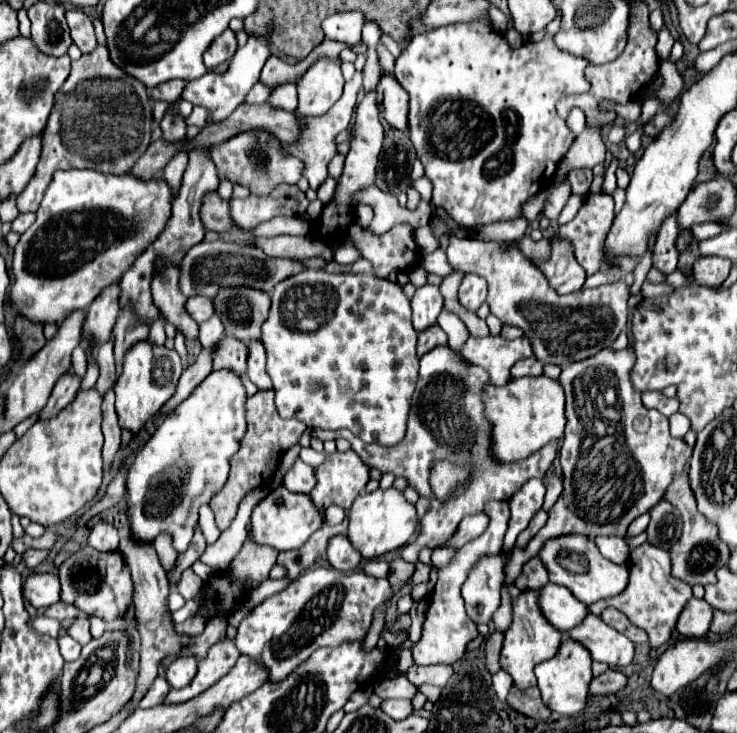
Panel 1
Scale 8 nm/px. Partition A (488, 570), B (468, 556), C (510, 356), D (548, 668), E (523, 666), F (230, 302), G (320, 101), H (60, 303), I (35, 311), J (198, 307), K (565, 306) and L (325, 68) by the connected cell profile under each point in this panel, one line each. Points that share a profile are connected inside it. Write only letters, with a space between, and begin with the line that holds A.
A
B
C
D
E
F
G L
H I
J
K

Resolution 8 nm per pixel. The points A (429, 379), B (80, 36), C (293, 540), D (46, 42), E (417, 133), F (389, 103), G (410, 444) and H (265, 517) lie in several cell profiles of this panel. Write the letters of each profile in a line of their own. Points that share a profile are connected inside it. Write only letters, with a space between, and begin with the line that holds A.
A G
B
C H
D
E
F

